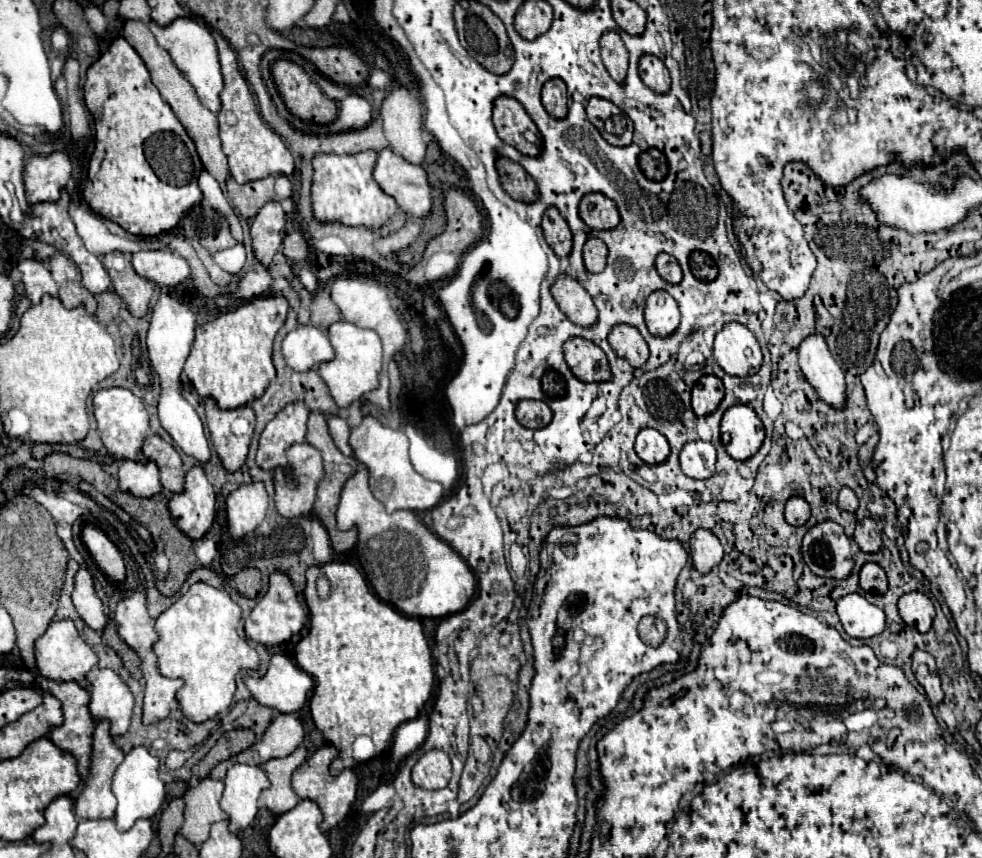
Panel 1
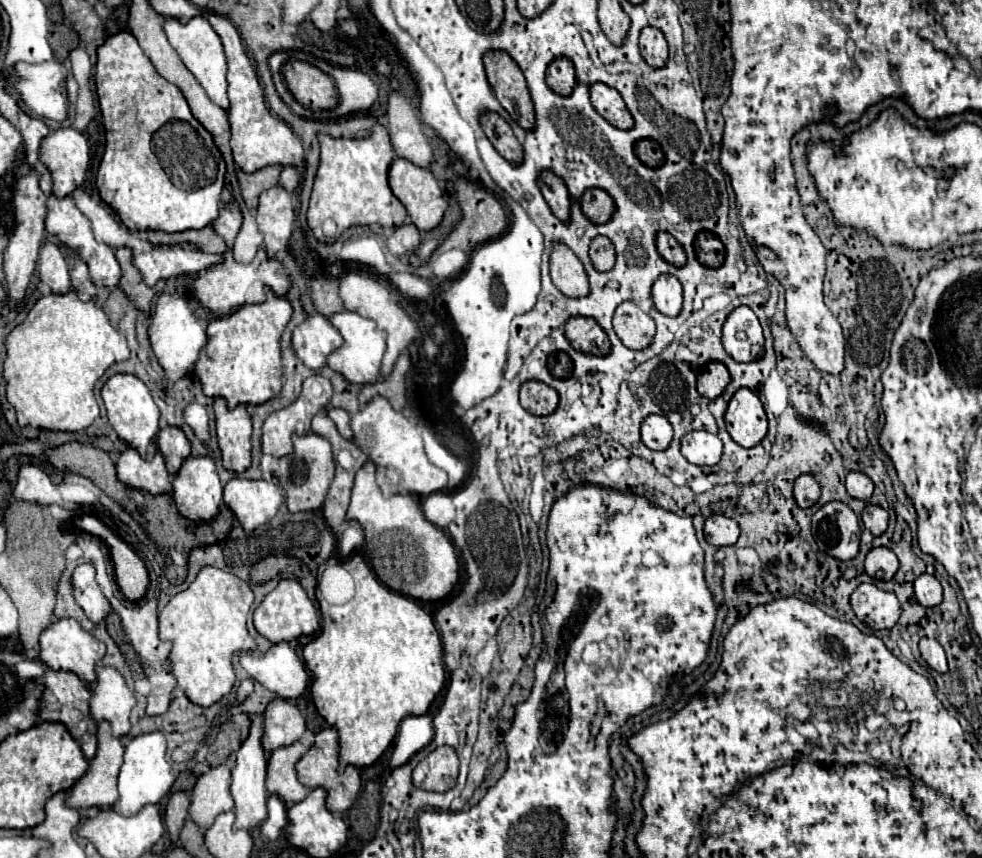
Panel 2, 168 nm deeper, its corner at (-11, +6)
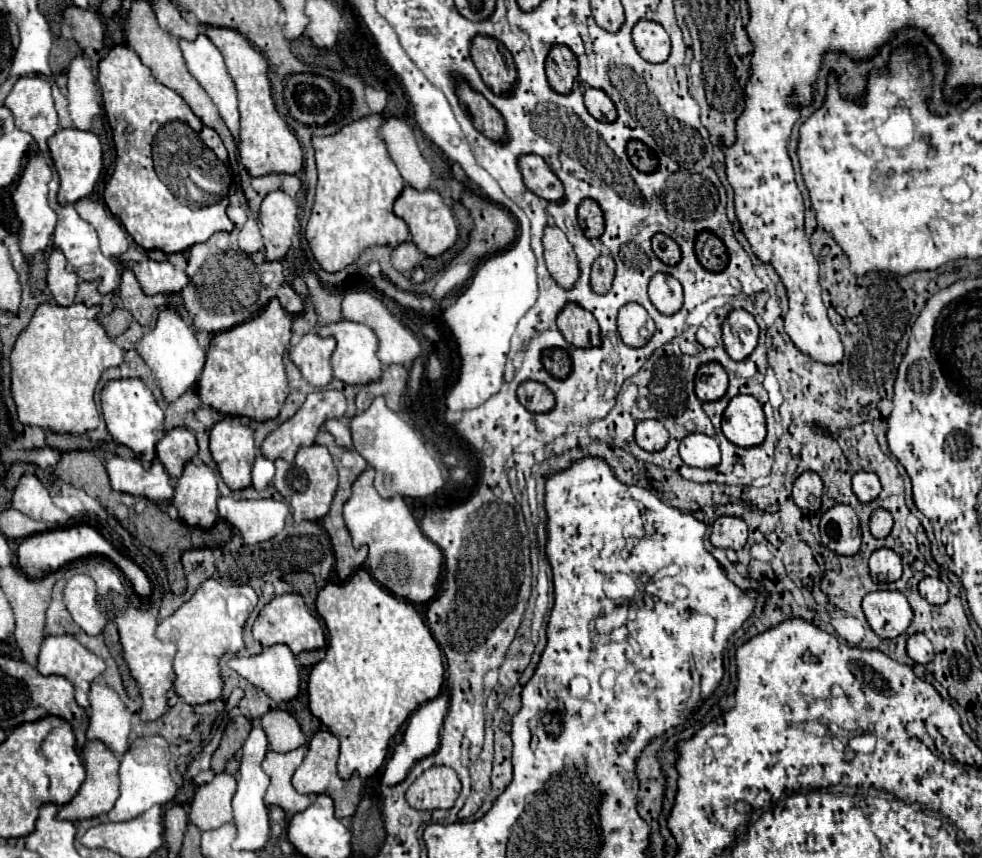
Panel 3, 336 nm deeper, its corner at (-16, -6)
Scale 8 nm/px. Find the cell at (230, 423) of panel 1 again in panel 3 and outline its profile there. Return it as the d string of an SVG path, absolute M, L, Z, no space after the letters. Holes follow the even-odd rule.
M224 418L214 424L210 452L230 490L242 490L252 484L252 464L256 458L254 438L252 430L238 418Z

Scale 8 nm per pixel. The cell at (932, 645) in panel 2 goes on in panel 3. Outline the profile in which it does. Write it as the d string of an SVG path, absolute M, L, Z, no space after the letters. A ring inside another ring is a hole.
M914 634L912 638L908 638L908 646L906 646L908 656L918 662L918 664L928 664L934 660L934 650L930 640L924 634Z

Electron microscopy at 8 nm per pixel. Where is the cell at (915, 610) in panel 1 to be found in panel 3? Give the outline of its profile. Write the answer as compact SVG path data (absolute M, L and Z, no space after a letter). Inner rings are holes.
M924 578L924 580L920 582L918 590L920 590L920 596L922 596L924 600L928 600L930 604L934 604L934 606L944 604L944 602L948 600L948 588L946 588L946 584L944 584L942 580L938 580L938 578Z

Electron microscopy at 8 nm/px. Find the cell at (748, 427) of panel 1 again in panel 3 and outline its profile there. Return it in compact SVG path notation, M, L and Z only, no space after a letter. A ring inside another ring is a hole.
M734 396L722 418L724 436L742 448L760 446L766 438L766 418L754 396Z

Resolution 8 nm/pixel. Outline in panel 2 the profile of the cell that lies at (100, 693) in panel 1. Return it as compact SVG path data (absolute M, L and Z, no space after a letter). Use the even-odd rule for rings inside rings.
M99 664L95 666L95 674L97 682L89 702L91 718L95 722L107 720L111 724L111 732L115 734L115 738L121 738L131 728L129 712L135 706L135 696L127 688L119 670Z

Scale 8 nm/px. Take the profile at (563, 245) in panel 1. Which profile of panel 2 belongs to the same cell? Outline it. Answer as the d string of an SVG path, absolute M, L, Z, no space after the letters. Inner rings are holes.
M547 170L539 174L539 188L549 208L553 210L553 214L565 222L569 218L569 208L571 208L571 198L569 198L565 182Z

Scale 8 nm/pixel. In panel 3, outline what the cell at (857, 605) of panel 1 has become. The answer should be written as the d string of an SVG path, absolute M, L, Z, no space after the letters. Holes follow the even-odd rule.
M870 592L862 600L864 616L880 638L900 636L912 620L912 608L900 592Z

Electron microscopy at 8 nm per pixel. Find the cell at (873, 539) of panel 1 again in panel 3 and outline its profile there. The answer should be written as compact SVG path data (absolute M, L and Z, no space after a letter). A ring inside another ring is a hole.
M874 510L870 516L870 532L874 538L886 538L892 532L892 514L888 510Z

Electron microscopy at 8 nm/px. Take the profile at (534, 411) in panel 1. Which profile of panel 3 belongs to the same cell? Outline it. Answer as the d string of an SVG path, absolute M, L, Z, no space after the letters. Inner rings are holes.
M524 382L518 388L518 400L520 404L536 414L546 414L554 410L554 394L540 382Z

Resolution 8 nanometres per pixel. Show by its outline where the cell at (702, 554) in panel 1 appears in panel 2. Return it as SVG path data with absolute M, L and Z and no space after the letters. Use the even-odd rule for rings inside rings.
M711 514L705 520L705 540L713 546L731 546L739 538L739 524L723 514Z

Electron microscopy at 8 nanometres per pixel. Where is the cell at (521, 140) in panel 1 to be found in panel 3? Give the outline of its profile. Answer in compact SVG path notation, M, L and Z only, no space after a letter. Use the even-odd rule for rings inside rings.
M476 36L472 42L472 62L494 94L508 96L514 90L518 82L514 58L498 40Z

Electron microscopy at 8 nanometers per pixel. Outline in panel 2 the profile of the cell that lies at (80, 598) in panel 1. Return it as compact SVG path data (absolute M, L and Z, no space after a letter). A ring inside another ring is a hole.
M79 564L73 570L71 576L71 586L73 586L73 596L75 602L83 608L87 618L95 624L103 622L103 618L109 614L111 606L107 598L103 596L99 584L95 582L95 568L91 564Z

